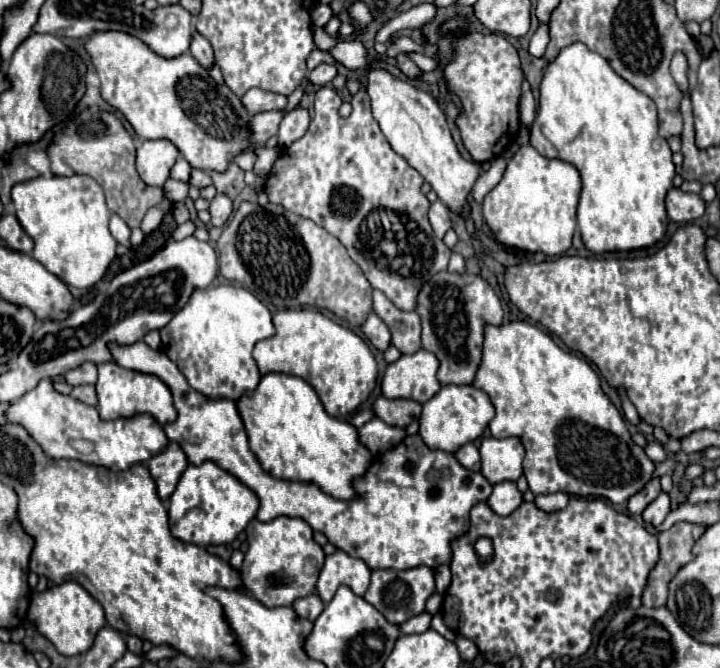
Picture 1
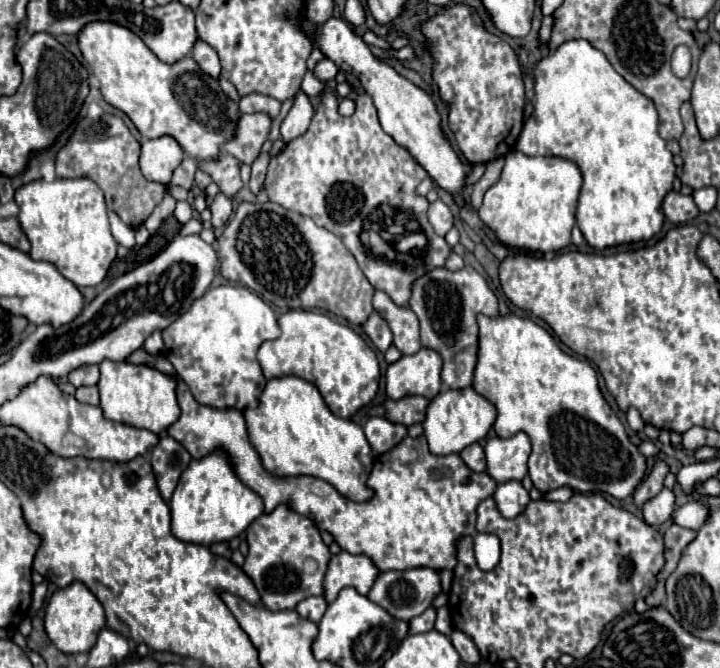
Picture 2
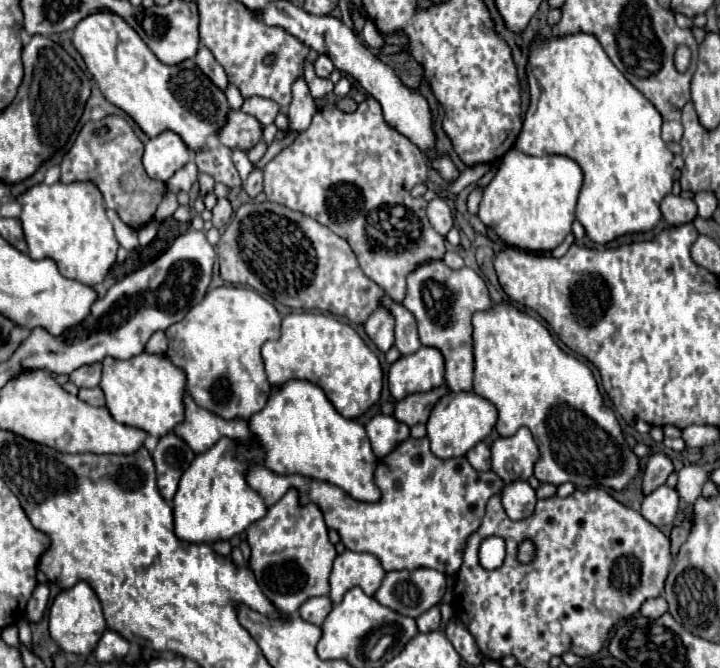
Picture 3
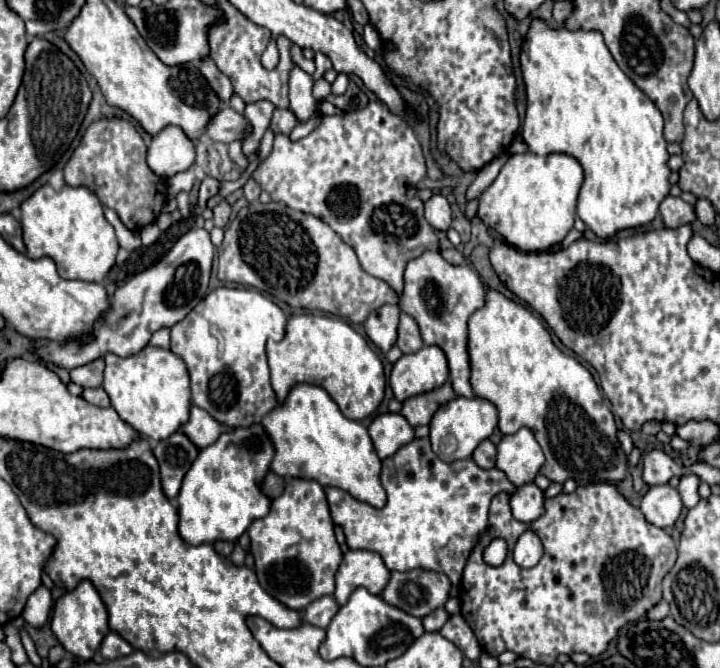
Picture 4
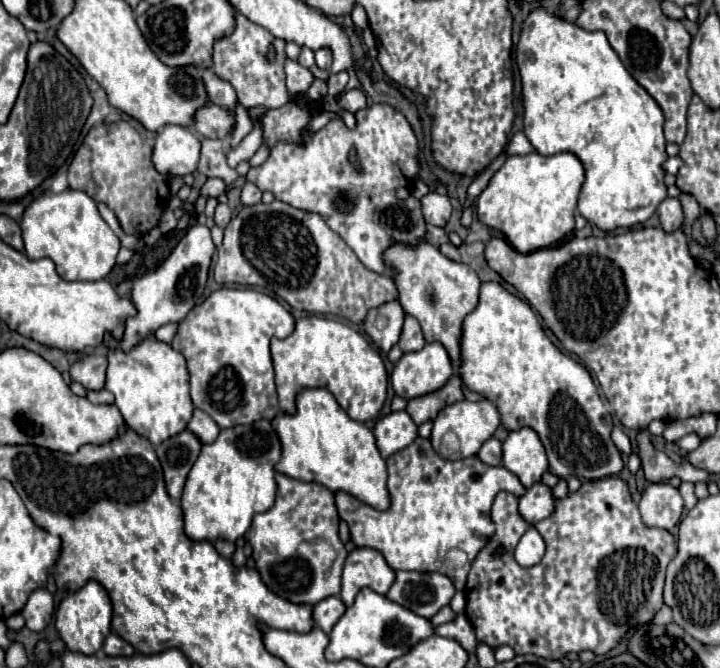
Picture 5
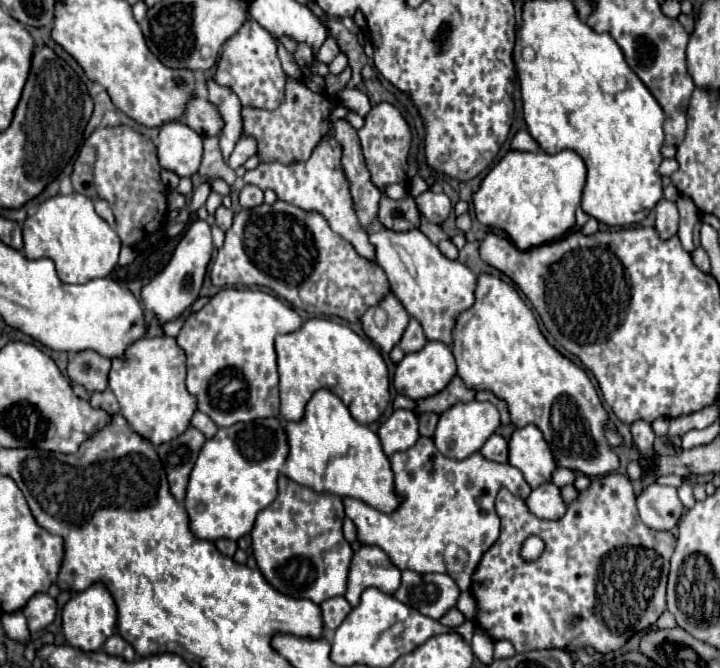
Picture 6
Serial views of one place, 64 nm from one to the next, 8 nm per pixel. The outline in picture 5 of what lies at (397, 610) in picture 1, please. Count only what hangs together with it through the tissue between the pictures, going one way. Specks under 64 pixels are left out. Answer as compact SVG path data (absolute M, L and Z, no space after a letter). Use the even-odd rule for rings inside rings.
M398 572L394 586L388 590L388 598L400 606L432 618L440 608L448 606L456 588L452 580L438 572Z

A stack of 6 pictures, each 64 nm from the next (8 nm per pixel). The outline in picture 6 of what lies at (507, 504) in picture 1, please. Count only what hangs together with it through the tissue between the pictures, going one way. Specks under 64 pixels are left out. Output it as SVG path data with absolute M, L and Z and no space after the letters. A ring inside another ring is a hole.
M552 482L542 484L540 488L534 488L526 500L528 500L530 512L544 520L560 520L568 510L566 500L562 498L562 490Z

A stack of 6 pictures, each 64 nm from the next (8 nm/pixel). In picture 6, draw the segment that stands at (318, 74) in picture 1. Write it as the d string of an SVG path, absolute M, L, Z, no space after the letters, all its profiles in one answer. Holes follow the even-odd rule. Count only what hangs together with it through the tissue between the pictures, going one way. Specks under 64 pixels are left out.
M328 36L326 40L324 40L324 44L320 46L320 50L318 50L318 60L320 62L324 62L324 64L330 64L336 56L340 54L340 46L338 46L338 40L334 38L334 36Z

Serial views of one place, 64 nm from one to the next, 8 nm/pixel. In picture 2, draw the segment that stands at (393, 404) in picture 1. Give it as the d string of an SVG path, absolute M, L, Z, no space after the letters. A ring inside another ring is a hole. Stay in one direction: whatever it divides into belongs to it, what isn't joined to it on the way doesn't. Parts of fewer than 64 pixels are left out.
M404 396L400 400L386 400L386 418L396 424L412 426L416 422L424 422L428 404L430 398L424 396Z

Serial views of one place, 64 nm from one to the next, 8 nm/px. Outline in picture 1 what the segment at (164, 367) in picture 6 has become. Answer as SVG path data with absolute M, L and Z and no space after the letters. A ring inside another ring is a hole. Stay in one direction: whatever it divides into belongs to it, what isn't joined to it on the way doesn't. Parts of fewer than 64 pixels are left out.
M116 362L98 364L98 412L102 420L118 420L118 418L132 418L140 414L150 414L162 426L176 420L176 408L172 402L170 388L154 374L144 374L136 370L128 370L118 366Z

